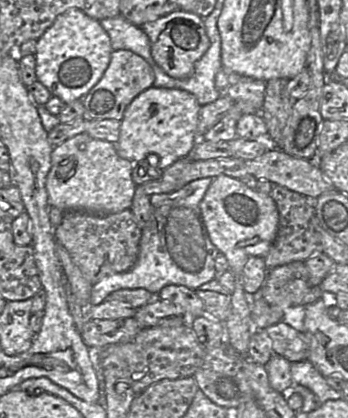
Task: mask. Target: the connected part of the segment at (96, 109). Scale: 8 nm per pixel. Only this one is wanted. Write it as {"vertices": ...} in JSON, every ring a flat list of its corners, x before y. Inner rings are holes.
{"vertices":[[113,50,104,74,82,99,83,116,89,120,114,119,121,121,126,107,140,93,153,87,154,79,151,66,142,57,129,50]]}

